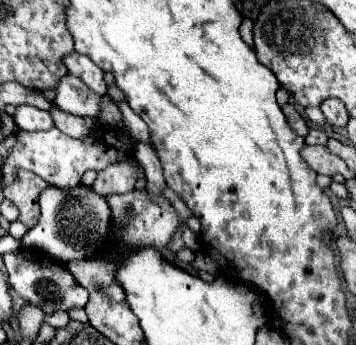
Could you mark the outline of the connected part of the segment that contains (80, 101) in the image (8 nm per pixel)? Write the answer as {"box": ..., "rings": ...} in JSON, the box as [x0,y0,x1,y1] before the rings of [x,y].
{"box":[56,75,100,117],"rings":[[[64,75],[56,85],[56,107],[80,115],[80,117],[96,117],[100,113],[100,95],[92,93],[84,81],[78,81],[76,75]]]}

